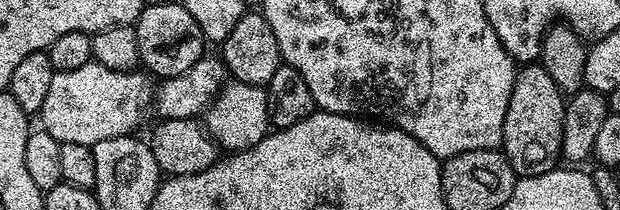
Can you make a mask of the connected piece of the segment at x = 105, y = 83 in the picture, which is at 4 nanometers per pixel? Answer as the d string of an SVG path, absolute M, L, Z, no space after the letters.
M95 61L82 65L78 69L57 71L50 81L50 89L46 92L46 101L42 101L42 109L38 113L42 130L50 133L58 142L73 143L93 147L98 141L106 141L110 137L133 134L136 126L144 119L154 103L154 83L143 70L115 71L106 69L106 65Z

